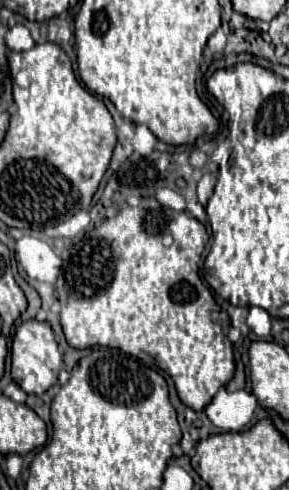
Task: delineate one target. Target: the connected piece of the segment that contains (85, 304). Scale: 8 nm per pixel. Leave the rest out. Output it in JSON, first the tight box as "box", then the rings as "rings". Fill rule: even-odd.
{"box":[55,198,235,412],"rings":[[[153,198],[143,200],[139,206],[127,206],[115,218],[107,218],[99,228],[89,228],[83,238],[77,236],[69,264],[63,268],[55,286],[67,344],[71,348],[117,348],[139,360],[147,354],[159,370],[173,378],[181,402],[195,412],[203,410],[235,374],[233,346],[227,340],[229,318],[199,276],[199,262],[207,240],[209,236],[201,222],[185,212],[161,206]],[[163,238],[171,238],[173,242],[165,246]]]}

